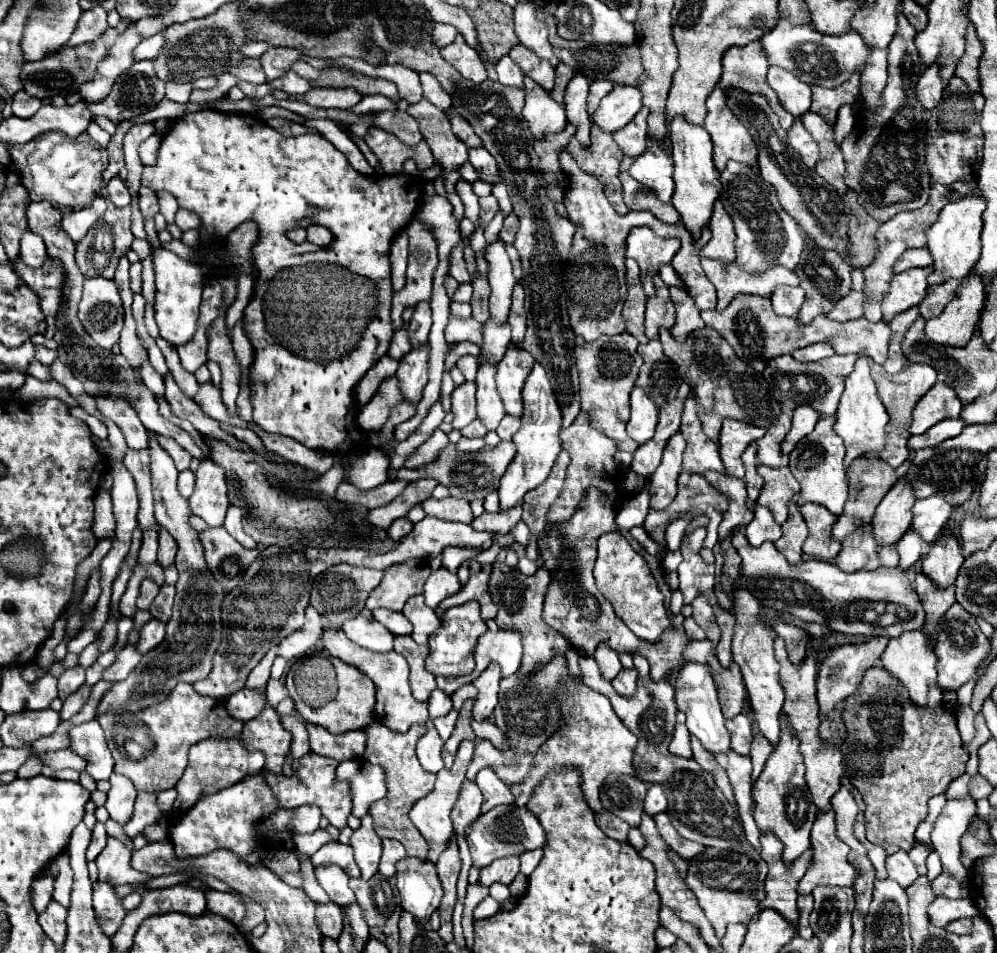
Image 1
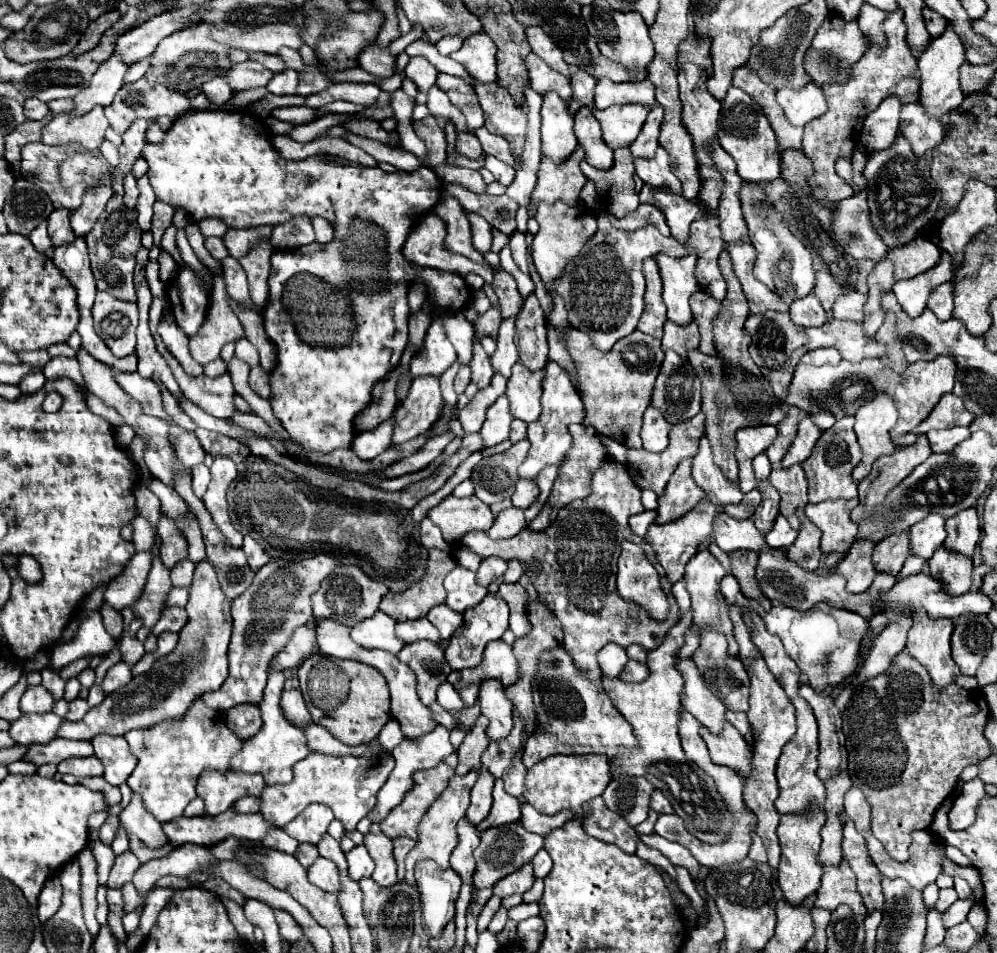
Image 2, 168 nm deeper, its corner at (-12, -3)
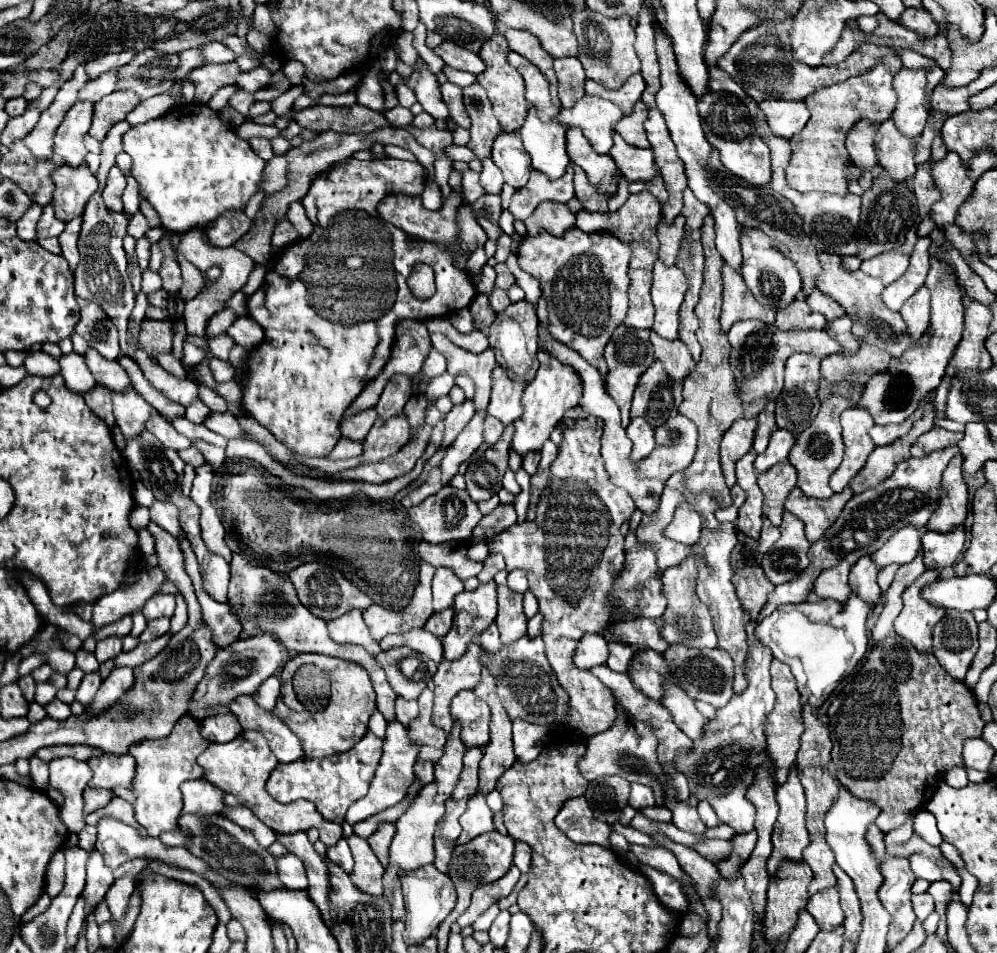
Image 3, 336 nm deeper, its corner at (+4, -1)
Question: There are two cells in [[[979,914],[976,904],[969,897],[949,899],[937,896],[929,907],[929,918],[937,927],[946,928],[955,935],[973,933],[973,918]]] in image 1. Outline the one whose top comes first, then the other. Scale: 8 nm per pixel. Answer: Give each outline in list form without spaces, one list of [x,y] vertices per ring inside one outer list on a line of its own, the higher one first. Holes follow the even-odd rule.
[[[937,896],[929,907],[929,918],[932,923],[942,928],[955,919],[975,918],[978,914],[976,904],[969,897],[949,899],[949,897]]]
[[[973,918],[955,919],[955,921],[948,923],[945,928],[955,935],[969,935],[973,933]]]

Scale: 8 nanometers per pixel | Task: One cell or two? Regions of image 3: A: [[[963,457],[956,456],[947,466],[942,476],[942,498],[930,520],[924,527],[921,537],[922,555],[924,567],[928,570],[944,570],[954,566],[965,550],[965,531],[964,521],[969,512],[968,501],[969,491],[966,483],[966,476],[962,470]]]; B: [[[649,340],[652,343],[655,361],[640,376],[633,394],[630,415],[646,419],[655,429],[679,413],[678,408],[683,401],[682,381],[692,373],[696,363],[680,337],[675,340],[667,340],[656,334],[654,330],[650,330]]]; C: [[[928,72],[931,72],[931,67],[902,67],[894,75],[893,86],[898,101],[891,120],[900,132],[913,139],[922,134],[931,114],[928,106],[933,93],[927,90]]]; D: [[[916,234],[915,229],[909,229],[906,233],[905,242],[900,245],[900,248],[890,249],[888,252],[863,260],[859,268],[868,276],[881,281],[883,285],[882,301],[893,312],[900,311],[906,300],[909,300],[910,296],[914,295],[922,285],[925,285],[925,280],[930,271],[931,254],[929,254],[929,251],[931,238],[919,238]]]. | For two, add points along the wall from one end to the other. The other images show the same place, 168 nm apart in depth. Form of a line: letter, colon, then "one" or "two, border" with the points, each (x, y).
A: two, border (963, 526), (960, 525), (949, 532), (924, 531)
B: two, border (655, 360), (657, 359), (662, 364), (663, 370), (670, 378), (681, 382)
C: one
D: two, border (918, 237), (913, 245), (906, 270), (893, 282), (883, 287)

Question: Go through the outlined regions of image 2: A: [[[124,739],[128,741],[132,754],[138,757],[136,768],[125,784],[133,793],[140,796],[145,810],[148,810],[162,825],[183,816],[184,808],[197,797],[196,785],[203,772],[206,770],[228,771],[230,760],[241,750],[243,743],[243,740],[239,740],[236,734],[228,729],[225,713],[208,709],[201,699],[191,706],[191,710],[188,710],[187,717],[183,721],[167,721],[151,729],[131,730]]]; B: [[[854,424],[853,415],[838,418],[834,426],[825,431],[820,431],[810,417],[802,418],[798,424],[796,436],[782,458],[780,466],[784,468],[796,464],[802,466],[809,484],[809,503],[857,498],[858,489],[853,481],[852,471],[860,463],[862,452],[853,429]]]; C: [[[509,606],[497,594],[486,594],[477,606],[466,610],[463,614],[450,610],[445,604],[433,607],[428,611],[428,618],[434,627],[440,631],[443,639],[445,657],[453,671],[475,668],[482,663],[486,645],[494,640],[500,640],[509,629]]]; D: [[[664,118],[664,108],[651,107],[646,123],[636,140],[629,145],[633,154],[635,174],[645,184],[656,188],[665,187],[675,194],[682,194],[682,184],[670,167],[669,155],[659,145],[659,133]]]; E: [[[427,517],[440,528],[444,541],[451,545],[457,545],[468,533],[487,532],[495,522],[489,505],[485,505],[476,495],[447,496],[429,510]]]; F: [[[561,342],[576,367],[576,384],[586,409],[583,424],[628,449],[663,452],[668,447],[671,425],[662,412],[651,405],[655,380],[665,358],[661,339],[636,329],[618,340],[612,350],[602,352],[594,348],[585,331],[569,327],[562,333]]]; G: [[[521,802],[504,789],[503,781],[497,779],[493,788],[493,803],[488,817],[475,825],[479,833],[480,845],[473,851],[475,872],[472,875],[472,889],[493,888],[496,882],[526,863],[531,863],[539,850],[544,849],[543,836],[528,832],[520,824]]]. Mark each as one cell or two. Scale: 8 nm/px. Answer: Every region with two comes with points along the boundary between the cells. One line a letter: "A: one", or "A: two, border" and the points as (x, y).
A: one
B: two, border (822, 431), (812, 448), (802, 464)
C: two, border (463, 614), (463, 623), (444, 644)
D: two, border (659, 145), (652, 157), (633, 157)
E: one
F: two, border (651, 405), (643, 413), (639, 432), (643, 448)
G: two, border (518, 821), (496, 825), (479, 833)

